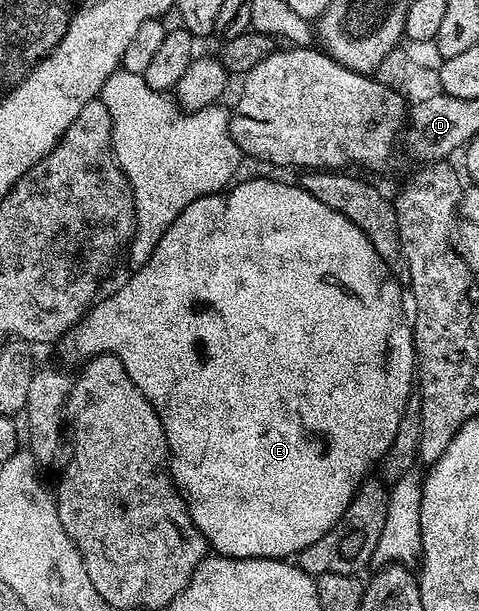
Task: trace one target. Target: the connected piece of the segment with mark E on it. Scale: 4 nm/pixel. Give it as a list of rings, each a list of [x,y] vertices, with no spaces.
[[[247,180],[244,184],[238,184],[236,183],[224,191],[213,192],[209,196],[197,198],[189,206],[185,206],[185,210],[181,210],[181,214],[177,214],[173,226],[169,226],[169,230],[165,230],[165,234],[161,234],[161,242],[157,242],[157,250],[153,250],[149,262],[145,262],[145,266],[134,269],[130,273],[132,276],[128,278],[127,284],[121,285],[112,296],[105,297],[100,304],[98,301],[87,315],[67,333],[65,345],[67,344],[68,350],[73,355],[83,356],[82,358],[90,358],[104,352],[111,352],[117,358],[121,358],[129,378],[133,378],[137,390],[141,390],[141,394],[145,394],[145,398],[155,407],[155,413],[161,418],[161,426],[165,430],[167,451],[170,456],[171,478],[174,480],[176,488],[179,489],[179,493],[183,495],[183,501],[187,504],[193,522],[203,531],[203,537],[207,540],[208,545],[218,555],[225,556],[228,560],[277,560],[294,557],[301,550],[313,546],[313,542],[317,542],[317,538],[321,538],[321,534],[329,534],[329,530],[338,522],[341,514],[345,514],[345,510],[359,489],[359,485],[370,473],[367,471],[374,464],[376,467],[382,461],[383,455],[389,450],[389,445],[393,442],[393,434],[397,434],[397,425],[401,423],[403,411],[407,408],[407,399],[413,394],[413,377],[417,372],[415,337],[412,325],[409,323],[408,313],[407,316],[403,313],[405,292],[404,289],[403,292],[399,289],[402,288],[400,281],[396,280],[395,275],[387,269],[385,262],[377,254],[377,250],[373,250],[373,242],[369,242],[367,235],[357,226],[353,226],[353,222],[349,222],[349,218],[345,218],[337,210],[331,210],[329,206],[325,206],[325,202],[317,202],[317,198],[313,198],[313,194],[309,194],[295,182],[282,184],[279,180]]]

